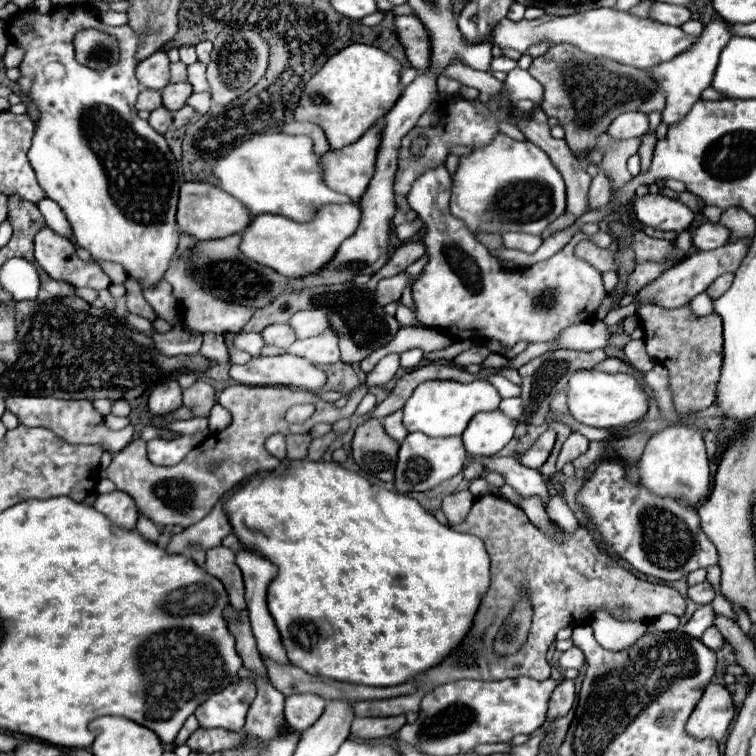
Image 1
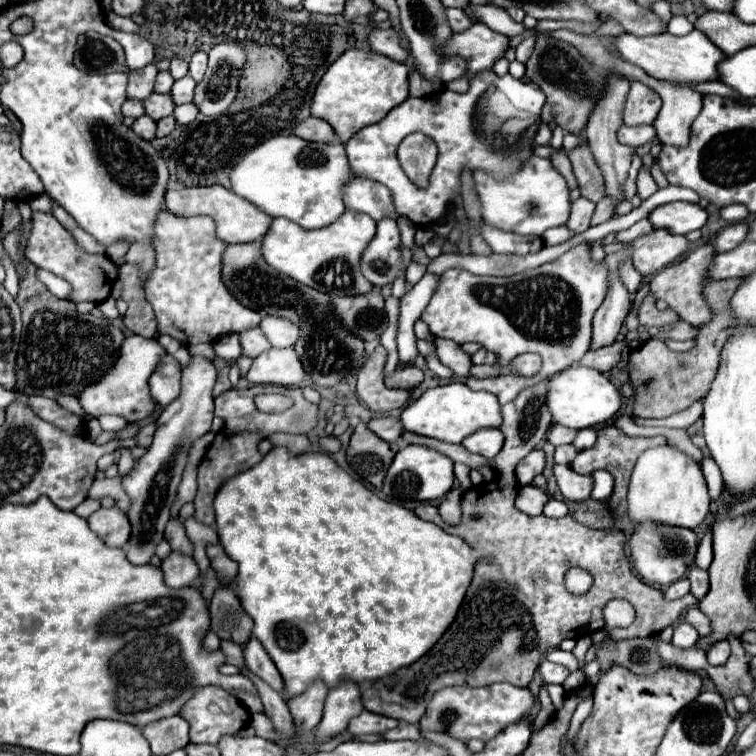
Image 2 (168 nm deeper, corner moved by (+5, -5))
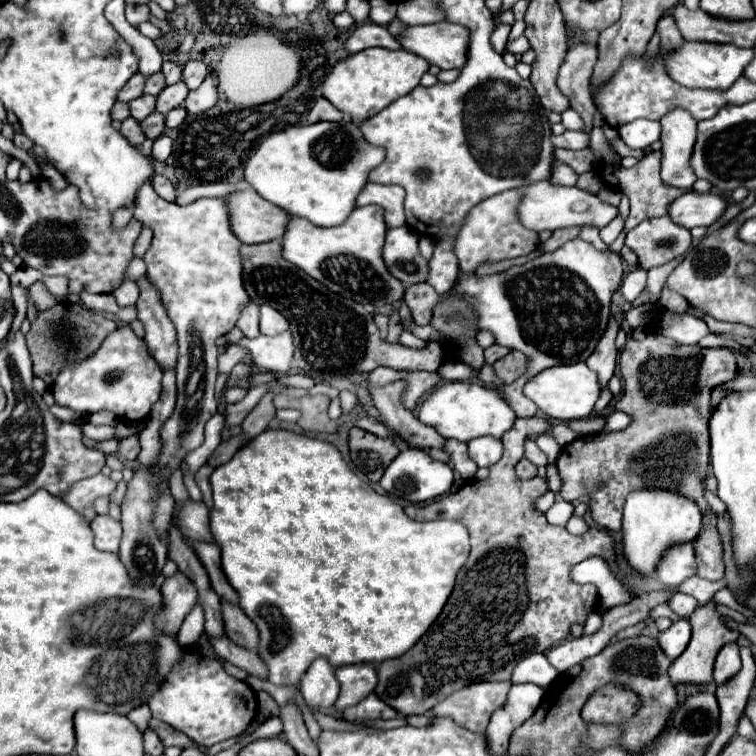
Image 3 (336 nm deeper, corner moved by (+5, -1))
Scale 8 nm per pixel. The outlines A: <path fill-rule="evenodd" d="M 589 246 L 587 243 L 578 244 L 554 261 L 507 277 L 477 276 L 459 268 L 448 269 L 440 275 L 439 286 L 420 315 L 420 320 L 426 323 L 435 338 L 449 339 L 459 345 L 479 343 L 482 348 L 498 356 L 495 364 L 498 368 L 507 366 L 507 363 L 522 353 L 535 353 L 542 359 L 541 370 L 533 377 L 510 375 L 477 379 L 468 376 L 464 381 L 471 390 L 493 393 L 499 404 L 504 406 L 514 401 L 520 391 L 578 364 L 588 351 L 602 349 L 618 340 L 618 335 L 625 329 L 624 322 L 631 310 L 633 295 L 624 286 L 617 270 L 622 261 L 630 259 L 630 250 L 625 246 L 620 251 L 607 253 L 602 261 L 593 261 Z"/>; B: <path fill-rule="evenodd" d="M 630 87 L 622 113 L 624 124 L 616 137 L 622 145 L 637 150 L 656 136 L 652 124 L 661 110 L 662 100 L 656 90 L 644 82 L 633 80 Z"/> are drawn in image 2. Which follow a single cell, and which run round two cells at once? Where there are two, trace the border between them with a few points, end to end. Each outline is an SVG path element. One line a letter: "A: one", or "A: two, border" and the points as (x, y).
A: two, border (604, 260), (608, 268), (608, 288), (604, 299), (591, 319), (590, 349)
B: two, border (623, 124), (638, 125), (648, 123), (651, 125)

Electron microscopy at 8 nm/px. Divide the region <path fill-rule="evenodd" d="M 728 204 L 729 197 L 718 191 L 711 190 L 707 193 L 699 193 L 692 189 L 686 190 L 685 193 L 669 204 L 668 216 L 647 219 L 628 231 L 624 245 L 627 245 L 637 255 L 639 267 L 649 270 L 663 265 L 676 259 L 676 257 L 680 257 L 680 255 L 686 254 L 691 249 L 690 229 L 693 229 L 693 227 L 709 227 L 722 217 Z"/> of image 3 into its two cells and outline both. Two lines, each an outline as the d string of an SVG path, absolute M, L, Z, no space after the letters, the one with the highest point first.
M690 189L669 204L668 217L686 229L707 228L722 217L728 204L729 197L718 191L699 193Z
M656 217L639 223L637 227L628 231L625 237L625 246L629 247L638 257L639 267L649 270L663 265L668 261L686 254L691 249L692 236L690 229L677 225L670 217Z

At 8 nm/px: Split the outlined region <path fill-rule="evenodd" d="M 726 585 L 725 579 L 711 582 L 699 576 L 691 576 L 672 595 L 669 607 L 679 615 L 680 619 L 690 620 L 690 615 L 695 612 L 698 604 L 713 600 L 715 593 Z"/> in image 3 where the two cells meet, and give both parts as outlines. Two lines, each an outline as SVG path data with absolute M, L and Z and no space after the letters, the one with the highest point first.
M691 576L676 591L693 596L698 601L698 604L704 604L709 600L713 600L715 593L719 589L725 588L726 585L727 581L725 579L711 582L699 576Z
M676 591L669 601L669 607L679 615L680 619L690 620L690 615L695 612L698 601L693 596Z

